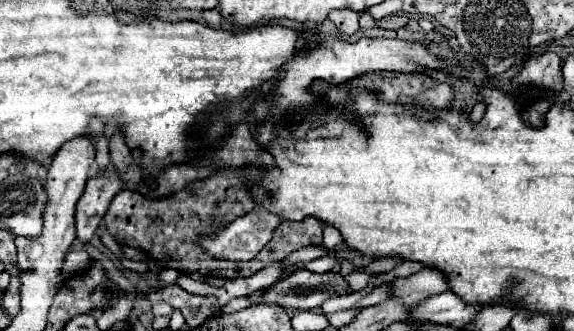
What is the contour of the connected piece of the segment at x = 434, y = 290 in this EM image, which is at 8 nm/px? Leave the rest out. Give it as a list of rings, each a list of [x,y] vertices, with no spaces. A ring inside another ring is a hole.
[[[425,267],[419,273],[397,281],[395,297],[411,307],[445,291],[451,291],[451,279],[445,273],[439,273],[439,269]]]

